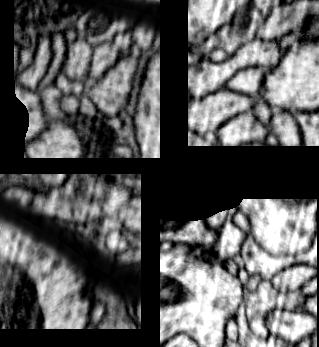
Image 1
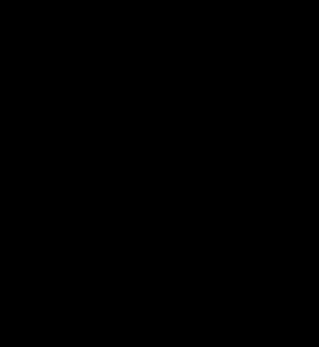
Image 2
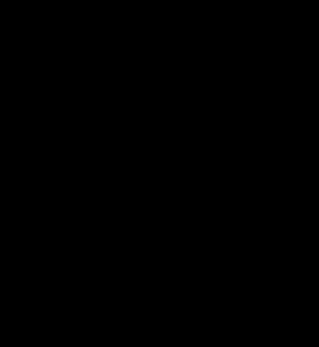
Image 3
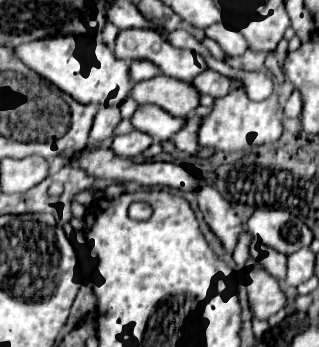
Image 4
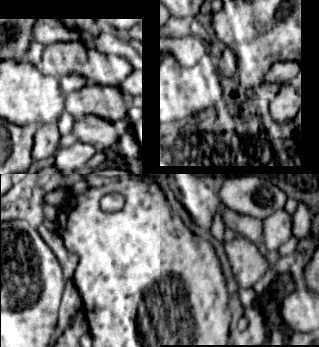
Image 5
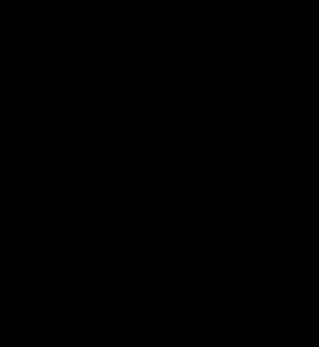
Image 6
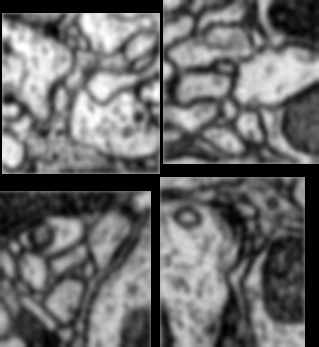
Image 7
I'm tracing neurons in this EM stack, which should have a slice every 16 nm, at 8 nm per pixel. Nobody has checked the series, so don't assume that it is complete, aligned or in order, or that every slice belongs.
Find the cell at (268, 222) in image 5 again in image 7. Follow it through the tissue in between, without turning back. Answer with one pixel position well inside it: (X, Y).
(34, 269)

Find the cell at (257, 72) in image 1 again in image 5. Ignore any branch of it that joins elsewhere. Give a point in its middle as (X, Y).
(70, 84)

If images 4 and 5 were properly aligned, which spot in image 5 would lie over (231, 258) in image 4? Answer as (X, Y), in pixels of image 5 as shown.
(209, 231)

